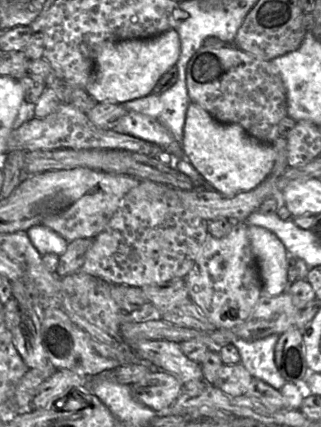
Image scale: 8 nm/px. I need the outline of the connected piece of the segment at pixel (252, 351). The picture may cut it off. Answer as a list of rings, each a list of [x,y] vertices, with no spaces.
[[[272,334],[263,339],[248,341],[234,338],[232,344],[238,349],[245,369],[254,377],[280,390],[286,380],[278,371],[274,352],[280,334]]]

